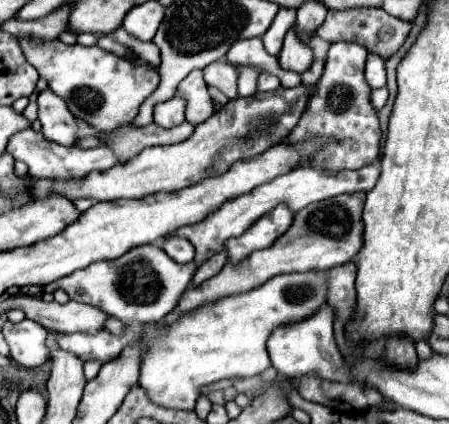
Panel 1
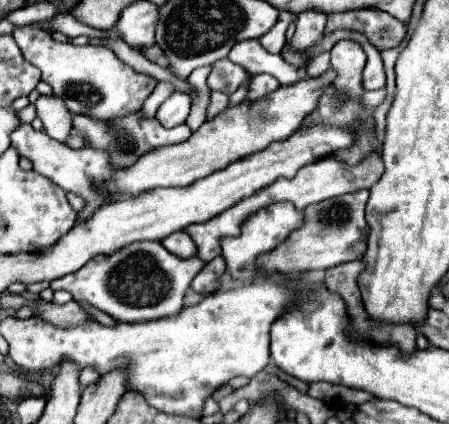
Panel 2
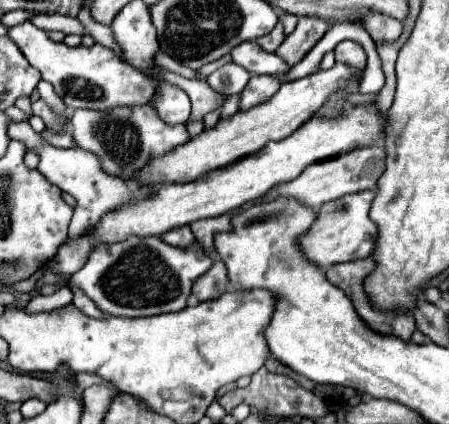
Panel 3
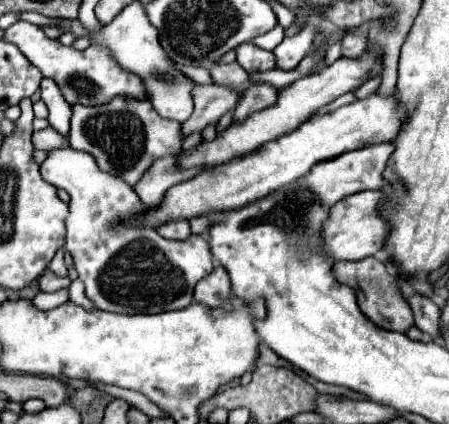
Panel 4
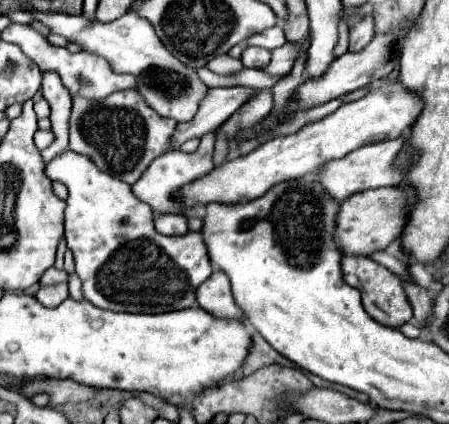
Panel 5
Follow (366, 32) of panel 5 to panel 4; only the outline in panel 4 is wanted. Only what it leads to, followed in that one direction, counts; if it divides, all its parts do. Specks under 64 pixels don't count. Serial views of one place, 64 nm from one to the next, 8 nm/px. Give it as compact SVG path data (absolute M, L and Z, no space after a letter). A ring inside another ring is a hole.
M350 32L342 40L342 56L344 58L360 58L366 52L366 32Z

